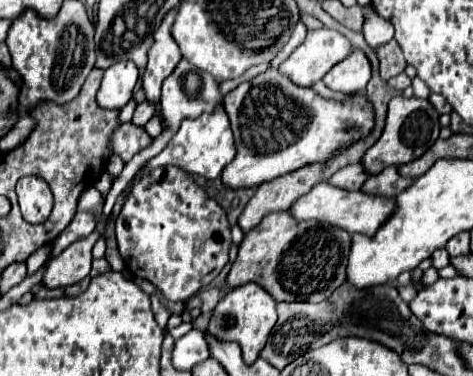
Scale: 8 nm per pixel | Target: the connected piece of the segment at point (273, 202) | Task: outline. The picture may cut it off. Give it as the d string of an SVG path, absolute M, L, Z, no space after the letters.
M328 163L304 165L304 169L296 169L288 175L258 185L254 197L248 201L246 209L238 219L242 231L256 227L256 223L272 211L288 209L300 195L308 193L316 183L322 181L322 169L326 165Z

